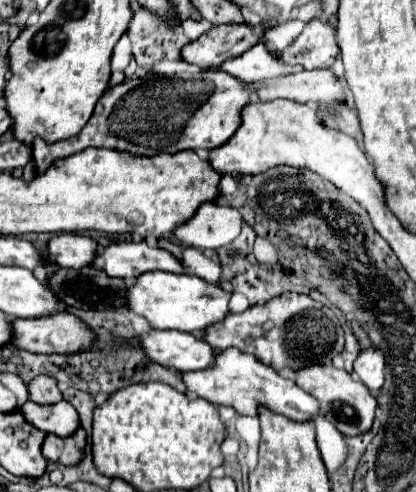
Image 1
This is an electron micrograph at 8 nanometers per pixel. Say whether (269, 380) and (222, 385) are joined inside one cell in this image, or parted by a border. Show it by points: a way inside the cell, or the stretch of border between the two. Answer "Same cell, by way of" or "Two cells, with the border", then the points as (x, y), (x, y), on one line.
Same cell, by way of (249, 366), (222, 380)

